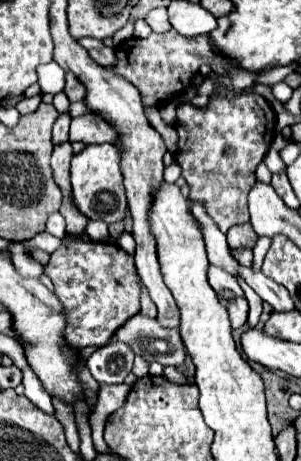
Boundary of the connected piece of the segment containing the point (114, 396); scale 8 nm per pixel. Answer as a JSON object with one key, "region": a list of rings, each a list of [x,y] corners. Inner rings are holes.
{"region":[[[121,384],[121,386],[101,386],[101,398],[97,400],[93,414],[89,416],[89,424],[91,424],[93,432],[103,432],[107,416],[111,412],[115,412],[125,402],[127,392],[129,392],[129,386],[125,386],[125,384]]]}

